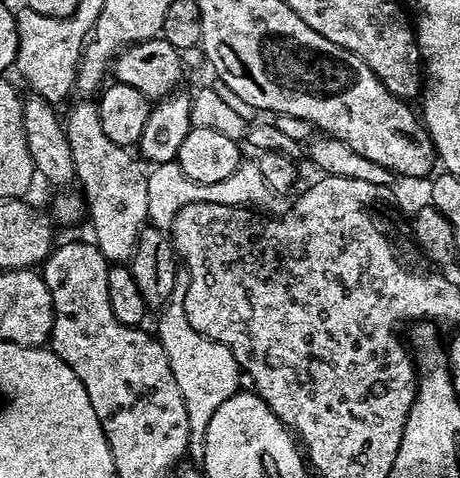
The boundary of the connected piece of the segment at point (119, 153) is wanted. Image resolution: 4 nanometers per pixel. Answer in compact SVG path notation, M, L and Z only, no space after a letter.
M78 101L82 102L64 114L68 148L72 148L74 177L77 185L82 185L80 194L88 216L90 212L90 222L94 225L92 238L99 252L111 264L126 264L134 255L138 234L148 222L148 170L137 157L134 159L130 155L127 147L108 140L104 127L100 125L97 101Z

